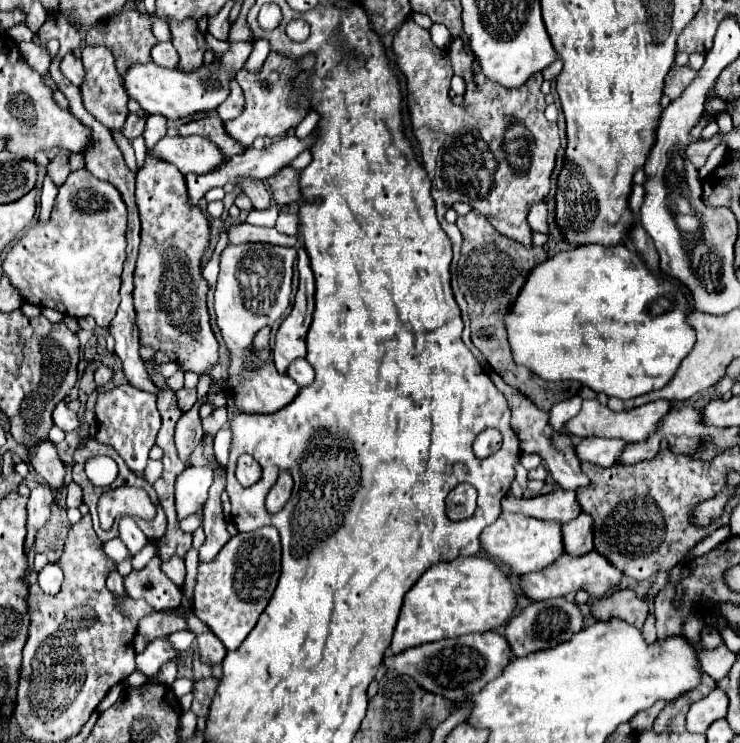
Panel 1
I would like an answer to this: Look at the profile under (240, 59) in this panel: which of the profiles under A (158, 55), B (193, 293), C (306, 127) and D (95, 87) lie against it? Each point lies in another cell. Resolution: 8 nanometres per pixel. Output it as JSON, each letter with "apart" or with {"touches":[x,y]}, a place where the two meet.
{"A":{"touches":[162,65]},"B":{"touches":[160,114]},"C":"apart","D":{"touches":[125,88]}}

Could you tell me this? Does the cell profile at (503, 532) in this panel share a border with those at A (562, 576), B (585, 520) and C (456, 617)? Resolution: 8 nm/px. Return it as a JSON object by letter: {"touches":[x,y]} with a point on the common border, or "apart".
{"A":{"touches":[544,567]},"B":{"touches":[562,538]},"C":{"touches":[497,562]}}

